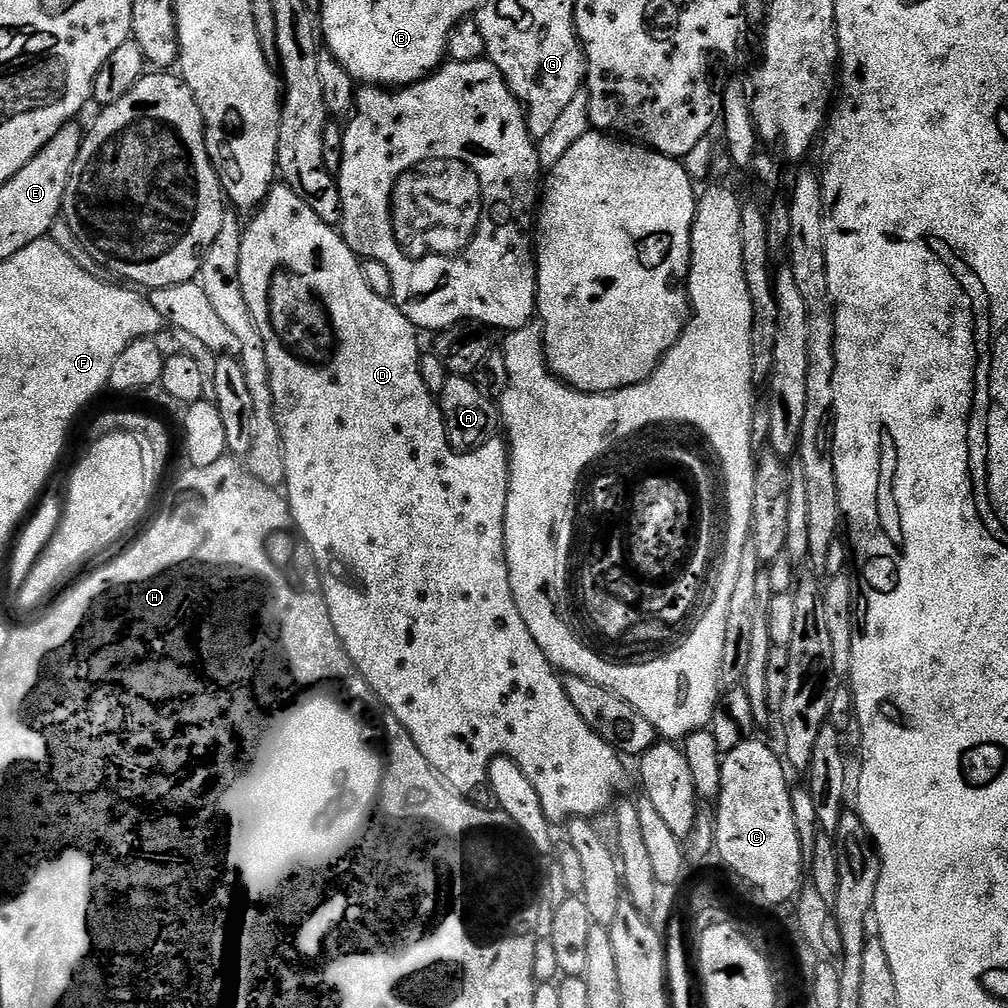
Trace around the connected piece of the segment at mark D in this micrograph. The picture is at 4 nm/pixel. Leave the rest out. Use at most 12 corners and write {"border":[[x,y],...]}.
{"border":[[283,182],[238,278],[346,654],[452,791],[625,761],[510,590],[507,443]]}

